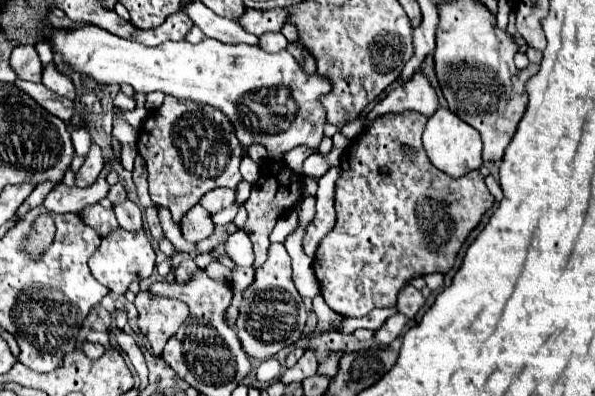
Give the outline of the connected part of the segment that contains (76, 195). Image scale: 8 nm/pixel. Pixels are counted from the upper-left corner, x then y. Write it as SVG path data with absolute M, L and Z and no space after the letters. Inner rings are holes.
M113 160L105 164L98 179L90 187L69 187L65 186L63 182L57 184L57 186L47 194L43 206L45 206L49 212L59 212L59 214L63 214L63 212L79 212L79 210L83 210L85 206L98 203L101 198L107 197L110 189L110 185L106 181L106 176L111 169L111 163L113 163Z

